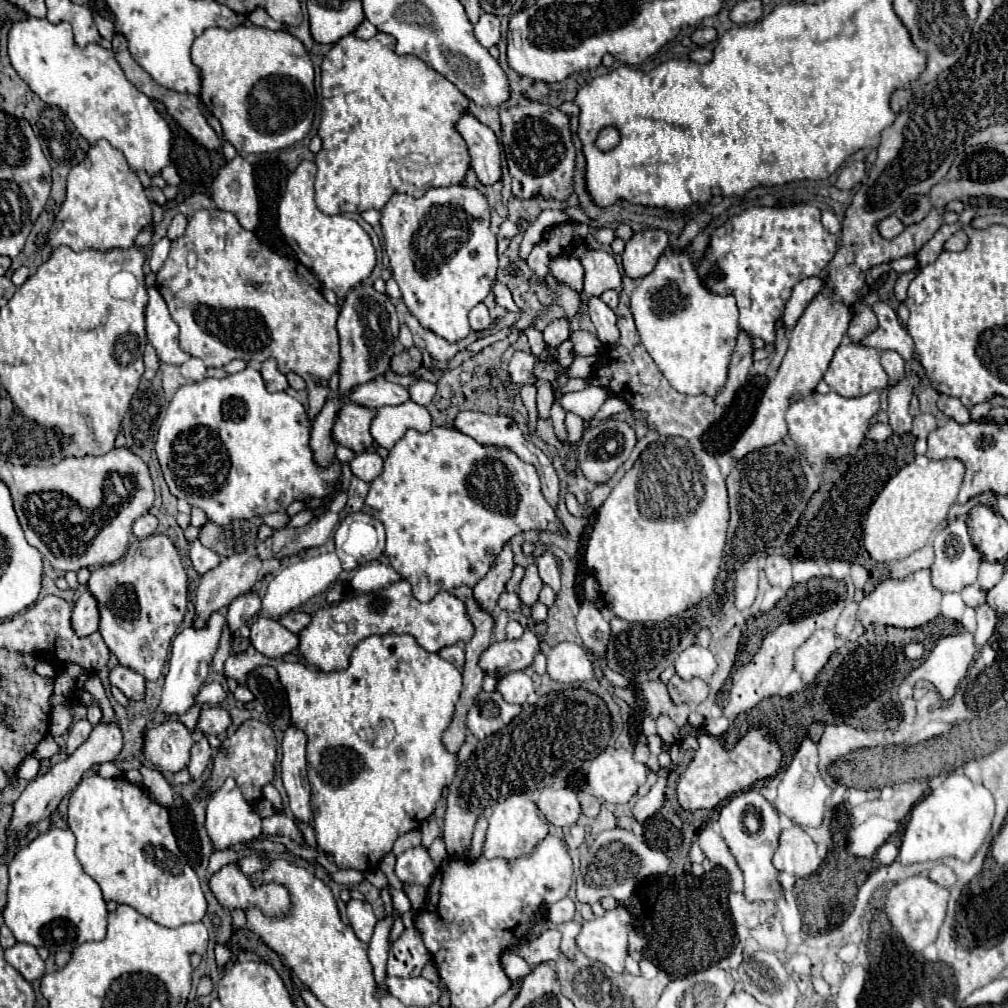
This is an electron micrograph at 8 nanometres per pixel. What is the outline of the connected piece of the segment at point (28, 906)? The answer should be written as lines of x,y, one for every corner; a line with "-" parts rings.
70,829
40,833
16,851
10,861
8,901
2,915
18,943
46,947
48,951
72,951
86,941
106,937
106,903
98,883
84,873
74,855
74,833

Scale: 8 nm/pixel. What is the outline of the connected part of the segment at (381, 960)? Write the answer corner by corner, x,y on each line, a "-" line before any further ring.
382,889
382,901
384,901
384,921
376,923
376,929
374,929
374,935
372,935
372,941
370,941
370,947
368,947
368,959
372,963
372,969
374,969
374,979
378,985
382,985
384,977
386,977
386,959
388,959
388,951
390,951
390,941
388,941
388,931
390,931
390,925
392,925
392,917
390,917
390,911
392,911
392,901
390,901
390,895
386,889

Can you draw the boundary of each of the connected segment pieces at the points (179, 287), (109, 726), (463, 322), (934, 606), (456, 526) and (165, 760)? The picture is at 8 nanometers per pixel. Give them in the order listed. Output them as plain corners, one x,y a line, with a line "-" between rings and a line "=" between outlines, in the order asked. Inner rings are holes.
196,211
188,221
186,233
172,241
170,255
156,273
156,287
180,327
182,351
202,359
206,367
224,367
232,359
262,363
274,357
282,373
294,371
306,381
308,419
316,419
330,397
328,381
340,367
340,337
336,331
340,305
330,305
322,297
322,285
300,261
274,253
228,211
=
110,721
110,723
98,723
94,725
90,737
72,753
68,755
68,759
56,763
54,767
50,767
48,773
44,775
38,775
34,781
28,783
28,787
22,791
22,795
18,797
18,801
14,803
14,815
12,815
12,821
10,821
10,831
12,833
18,833
18,835
24,835
28,831
30,825
46,819
56,807
58,803
62,801
64,795
68,795
82,779
82,775
96,763
106,763
106,761
114,761
120,751
124,747
124,741
122,741
122,729
116,721
=
466,185
430,187
422,197
392,195
380,213
392,275
406,307
436,335
448,341
464,339
470,333
468,311
486,299
498,267
486,197
=
922,569
904,579
886,579
880,585
876,585
874,591
860,601
858,621
864,627
868,625
892,625
906,629
920,627
940,615
940,601
942,601
942,593
932,585
930,571
=
432,427
426,433
420,433
416,429
410,429
390,451
390,455
384,461
384,471
370,483
370,491
364,503
364,511
372,517
376,517
378,521
382,521
384,529
386,529
386,549
384,555
390,559
390,565
402,575
404,581
408,581
412,585
412,595
418,601
430,601
438,591
452,591
456,587
468,585
474,587
492,567
492,563
496,561
496,555
502,551
504,543
508,543
514,535
522,533
522,531
558,531
560,521
554,513
554,509
546,503
546,499
540,493
540,479
536,475
536,469
530,463
524,463
514,451
508,451
508,447
496,447
496,445
482,445
476,439
472,439
470,435
464,435
452,427
=
168,719
142,733
142,757
162,773
178,773
188,765
192,733
184,723

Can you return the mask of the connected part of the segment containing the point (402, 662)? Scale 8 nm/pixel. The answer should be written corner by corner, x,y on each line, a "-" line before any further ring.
390,633
362,639
354,647
350,665
344,671
324,673
298,662
268,659
260,653
232,653
224,665
224,675
242,685
246,671
256,665
274,665
287,692
290,725
304,731
308,737
308,781
312,787
314,833
320,849
332,853
340,869
378,869
380,859
392,851
394,841
418,829
420,823
434,813
442,789
454,777
456,755
448,753
440,739
452,721
454,705
462,691
460,671
452,663
440,659
438,653
424,651
412,635

